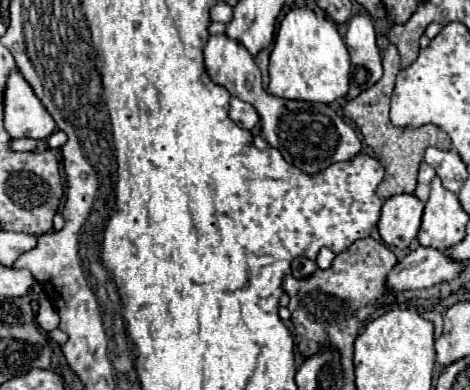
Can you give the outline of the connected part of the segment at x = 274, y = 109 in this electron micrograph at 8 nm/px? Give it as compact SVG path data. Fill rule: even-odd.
M210 36L204 48L204 68L214 84L224 86L232 96L252 104L260 116L262 136L268 146L280 150L286 162L300 168L306 174L318 174L328 166L350 160L360 154L362 142L354 128L348 126L330 106L318 106L318 102L286 102L274 98L262 88L260 70L250 52L238 42L222 36Z

